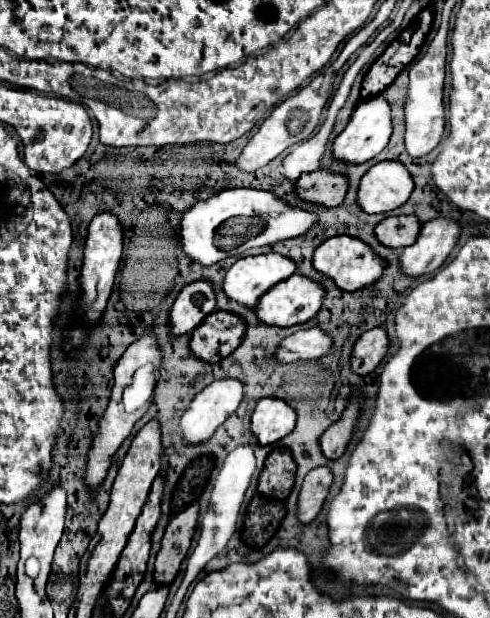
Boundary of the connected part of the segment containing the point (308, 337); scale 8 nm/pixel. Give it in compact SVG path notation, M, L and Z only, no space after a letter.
M319 327L303 329L285 337L279 343L275 351L275 361L293 363L299 359L319 359L321 355L331 351L331 345L333 345L333 339L325 335L325 331L321 331Z

